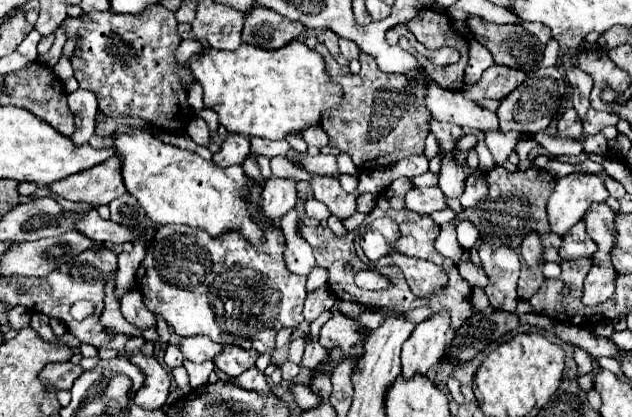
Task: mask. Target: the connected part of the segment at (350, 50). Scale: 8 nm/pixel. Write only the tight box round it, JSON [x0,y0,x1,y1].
[338,38,359,61]

